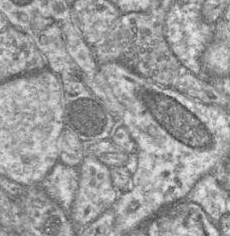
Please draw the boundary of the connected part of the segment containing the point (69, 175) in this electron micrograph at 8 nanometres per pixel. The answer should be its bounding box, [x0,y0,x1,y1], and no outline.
[39,161,79,216]

